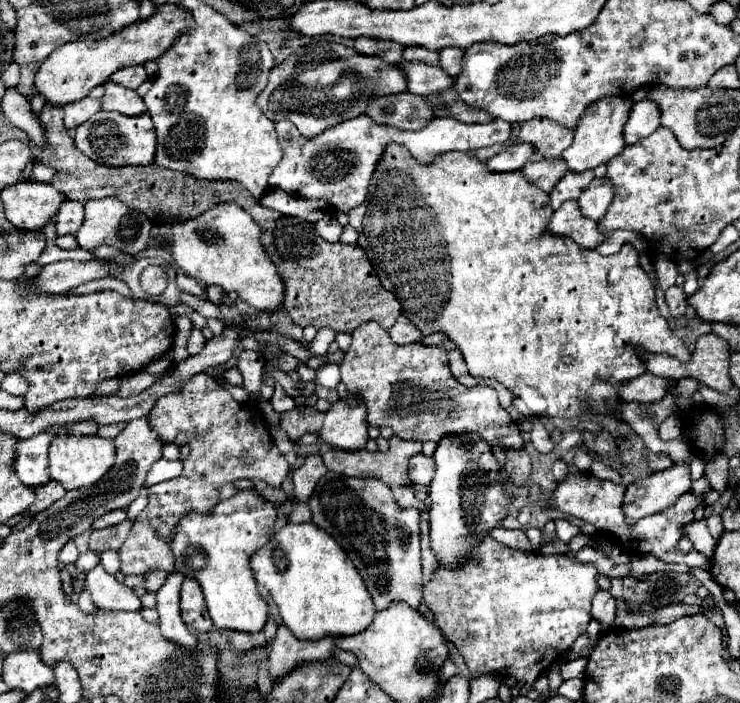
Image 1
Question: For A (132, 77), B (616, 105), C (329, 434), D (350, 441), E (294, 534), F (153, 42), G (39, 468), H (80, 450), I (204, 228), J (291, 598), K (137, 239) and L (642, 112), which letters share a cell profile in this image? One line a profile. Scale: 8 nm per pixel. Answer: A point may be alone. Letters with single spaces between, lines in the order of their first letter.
A
B
C D
E J
F
G
H
I
K
L

